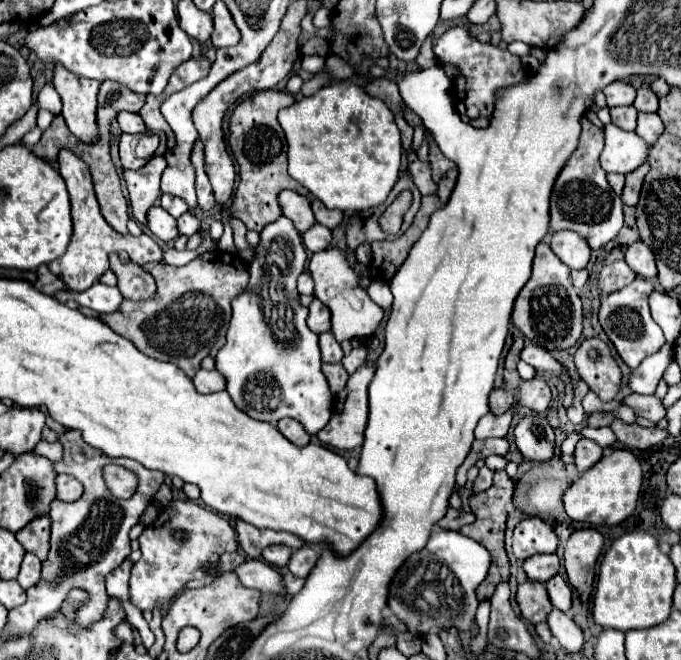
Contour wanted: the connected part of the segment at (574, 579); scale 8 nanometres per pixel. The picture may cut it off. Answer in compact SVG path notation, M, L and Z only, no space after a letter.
M596 529L574 531L564 545L564 567L568 581L582 593L582 601L592 591L596 559L604 547L604 537Z

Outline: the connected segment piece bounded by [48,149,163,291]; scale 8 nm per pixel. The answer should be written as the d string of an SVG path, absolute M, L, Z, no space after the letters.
M62 149L58 153L58 171L62 179L66 181L68 193L70 193L70 203L72 203L72 225L74 225L74 235L72 241L66 249L66 253L58 259L52 261L48 267L54 275L58 275L72 291L84 291L88 289L98 277L108 269L108 255L114 251L126 251L128 257L134 263L142 266L149 262L159 262L163 259L163 252L160 245L156 243L154 237L142 233L140 237L132 235L118 235L102 217L94 189L92 189L92 177L88 165L76 157L70 149Z

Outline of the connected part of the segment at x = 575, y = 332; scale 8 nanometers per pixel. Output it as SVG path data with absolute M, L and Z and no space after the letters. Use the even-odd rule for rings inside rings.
M540 243L536 247L536 257L534 257L534 265L532 265L532 277L530 281L524 285L524 289L520 291L520 297L516 299L514 311L512 311L512 325L516 329L522 331L522 335L536 343L538 347L546 349L546 351L564 351L564 349L572 349L580 335L582 335L582 301L578 297L578 293L574 291L572 279L570 279L570 269L552 253L548 243Z

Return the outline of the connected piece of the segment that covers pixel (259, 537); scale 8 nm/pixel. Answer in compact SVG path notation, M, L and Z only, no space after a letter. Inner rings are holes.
M238 519L236 523L236 533L238 533L238 543L244 549L248 559L260 559L260 553L274 543L284 543L288 547L292 547L294 551L304 545L302 539L298 539L292 533L284 533L284 531L270 531L270 529L256 529L244 521Z

